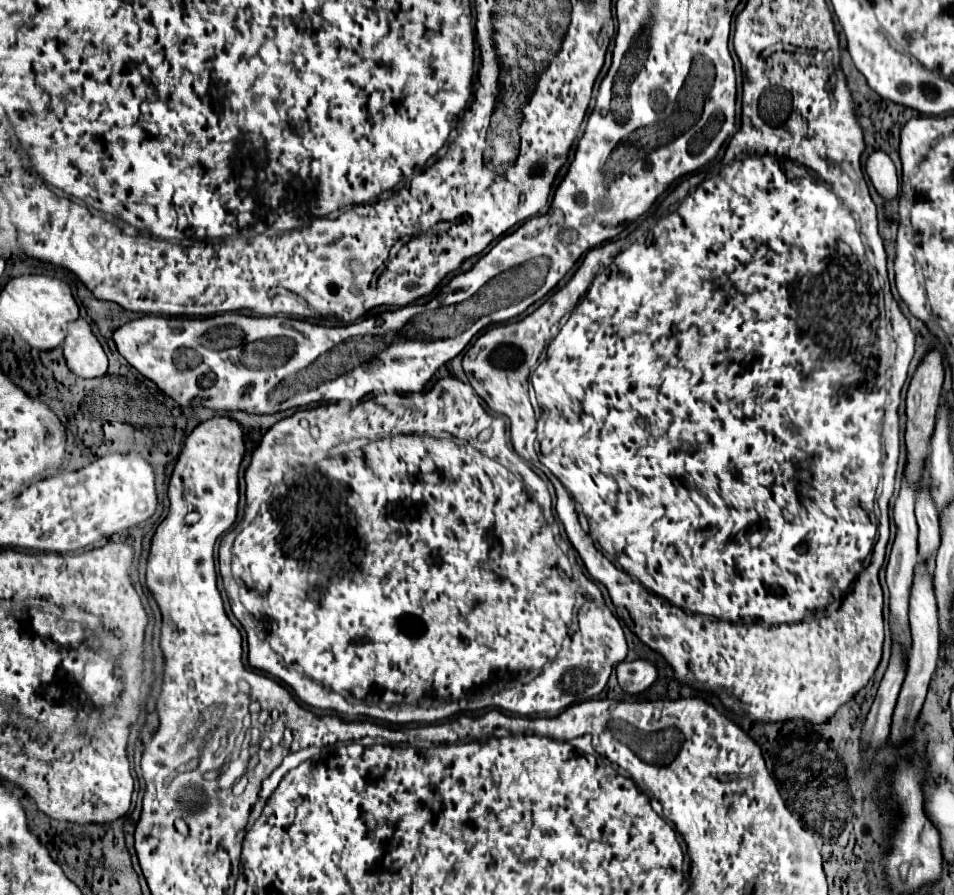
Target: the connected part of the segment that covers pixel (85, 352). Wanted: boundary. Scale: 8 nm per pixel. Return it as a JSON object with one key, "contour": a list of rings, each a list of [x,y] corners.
{"contour":[[[78,318],[68,326],[68,336],[62,344],[64,358],[68,362],[68,368],[80,376],[80,378],[96,378],[106,374],[108,370],[108,358],[98,342],[98,338],[92,332],[90,322],[84,318]]]}

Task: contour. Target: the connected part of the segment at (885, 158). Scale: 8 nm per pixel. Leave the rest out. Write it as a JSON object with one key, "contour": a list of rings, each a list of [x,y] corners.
{"contour":[[[874,150],[866,160],[866,174],[888,206],[898,194],[898,176],[890,156],[882,150]]]}

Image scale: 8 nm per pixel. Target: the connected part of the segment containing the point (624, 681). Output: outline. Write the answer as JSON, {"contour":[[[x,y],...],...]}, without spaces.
{"contour":[[[648,660],[622,662],[620,666],[616,666],[616,674],[618,674],[618,684],[622,686],[622,690],[630,694],[644,692],[658,678],[656,666]]]}

